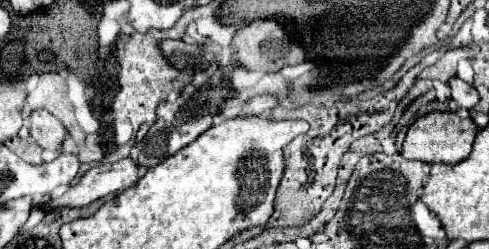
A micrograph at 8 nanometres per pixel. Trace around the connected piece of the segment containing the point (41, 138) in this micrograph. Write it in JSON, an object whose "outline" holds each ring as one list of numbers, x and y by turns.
{"outline":[[38,109,30,115,30,135,44,150,44,162,54,160,62,153,62,143,66,139,66,127,50,111]]}

